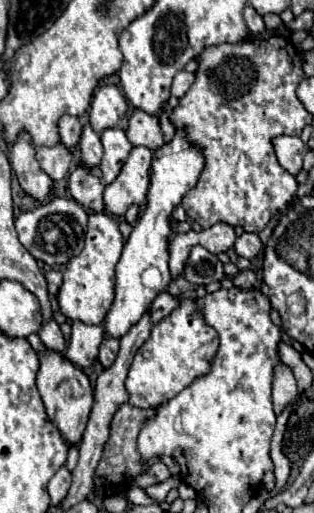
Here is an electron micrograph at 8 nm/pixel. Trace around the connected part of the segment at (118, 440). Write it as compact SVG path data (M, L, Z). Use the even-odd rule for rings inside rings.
M123 403L117 409L117 413L111 419L111 433L109 433L109 439L103 447L103 457L95 469L95 479L93 479L95 481L95 487L93 487L95 495L107 497L107 495L113 495L121 489L127 489L129 483L145 471L147 465L143 463L143 457L137 449L137 437L139 437L141 427L145 425L145 421L153 419L155 415L157 415L157 409L139 409L129 403Z

